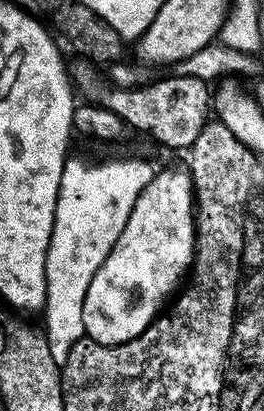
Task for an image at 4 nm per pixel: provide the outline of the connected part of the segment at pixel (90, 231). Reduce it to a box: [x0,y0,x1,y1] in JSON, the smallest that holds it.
[42,156,154,363]

